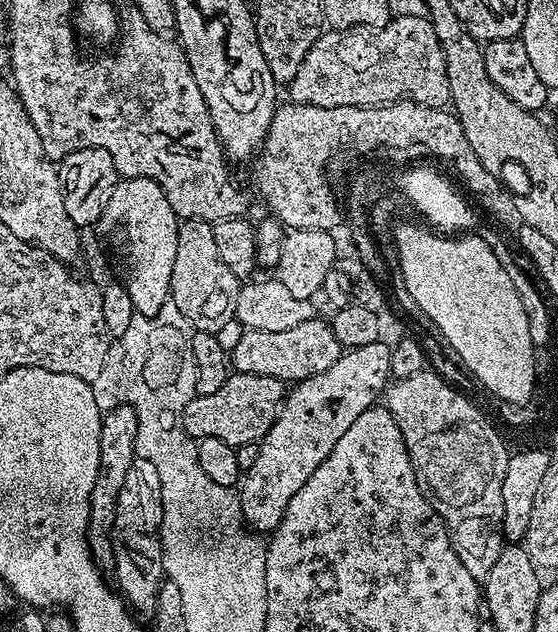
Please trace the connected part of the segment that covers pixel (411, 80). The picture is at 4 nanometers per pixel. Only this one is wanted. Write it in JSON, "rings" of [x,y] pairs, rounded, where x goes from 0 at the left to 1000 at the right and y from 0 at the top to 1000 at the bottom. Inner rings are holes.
{"rings":[[[749,25],[704,27],[694,38],[679,44],[663,41],[636,41],[625,47],[590,46],[575,52],[573,62],[548,82],[548,95],[541,95],[541,108],[534,108],[534,120],[514,138],[514,153],[527,161],[556,165],[570,171],[606,171],[608,168],[699,168],[704,161],[747,161],[758,168],[794,169],[806,157],[806,133],[803,131],[803,114],[796,84],[789,74],[785,57],[778,57],[778,44],[765,27],[751,28]]]}

